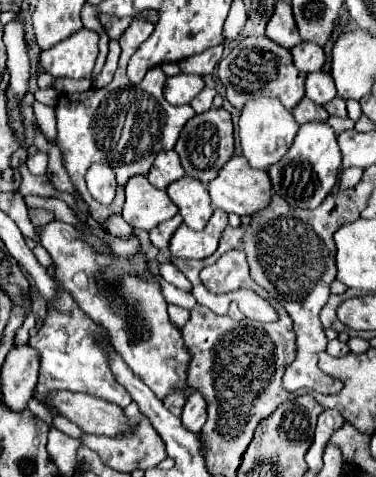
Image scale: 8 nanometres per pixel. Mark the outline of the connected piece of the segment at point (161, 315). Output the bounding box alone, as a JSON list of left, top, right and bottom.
[39,220,191,398]

